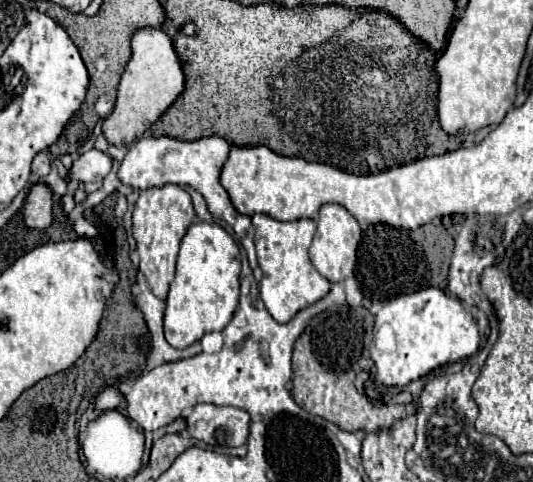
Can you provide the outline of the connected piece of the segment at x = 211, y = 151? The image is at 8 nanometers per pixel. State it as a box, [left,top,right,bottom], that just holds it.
[118,135,262,281]

